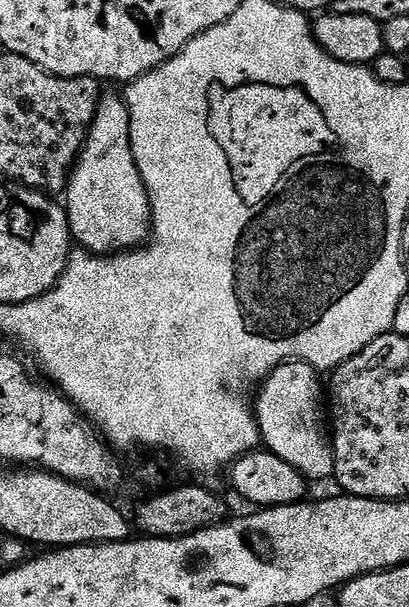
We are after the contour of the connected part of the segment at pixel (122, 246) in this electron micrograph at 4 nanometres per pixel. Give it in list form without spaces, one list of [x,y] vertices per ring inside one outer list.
[[[101,96],[84,148],[72,166],[67,197],[72,240],[79,248],[93,255],[115,255],[143,246],[149,240],[152,208],[130,143],[127,100]]]

